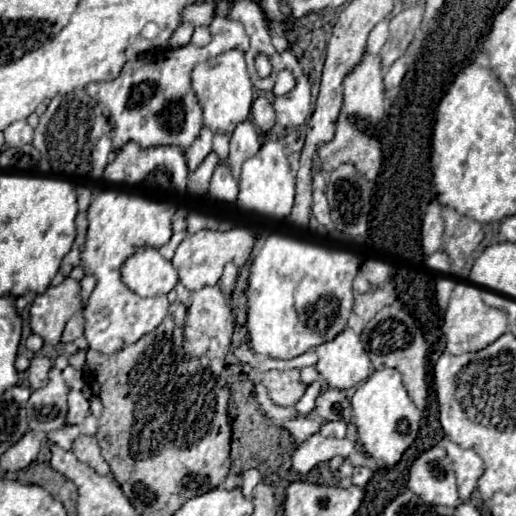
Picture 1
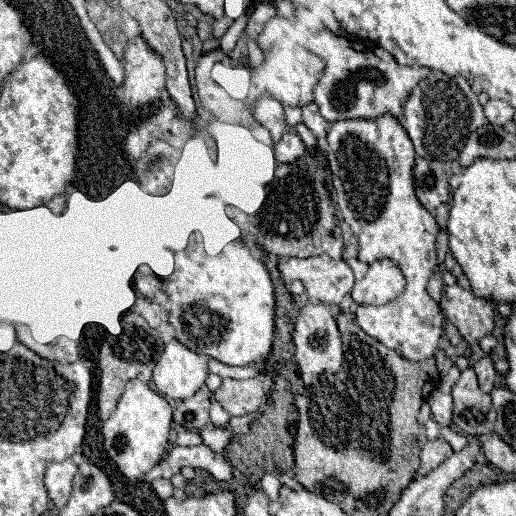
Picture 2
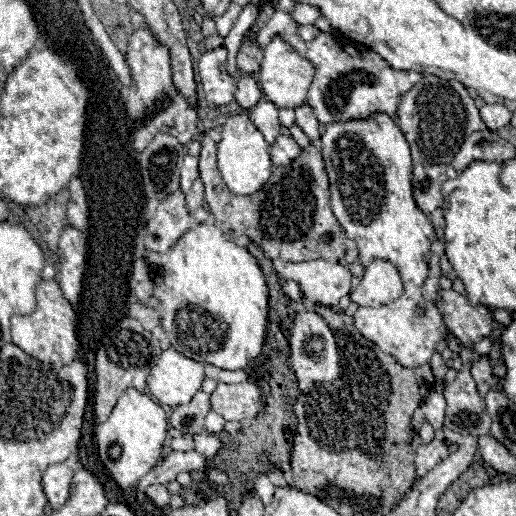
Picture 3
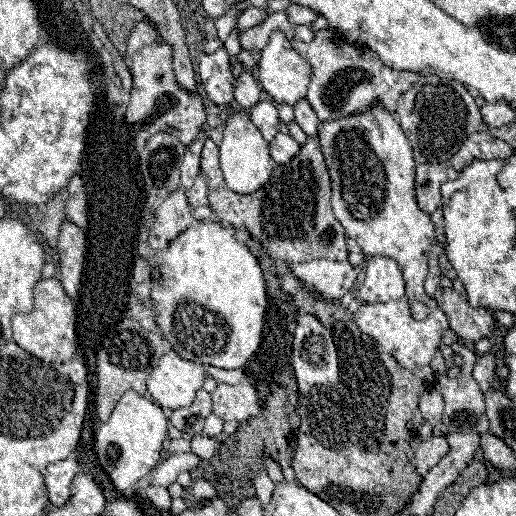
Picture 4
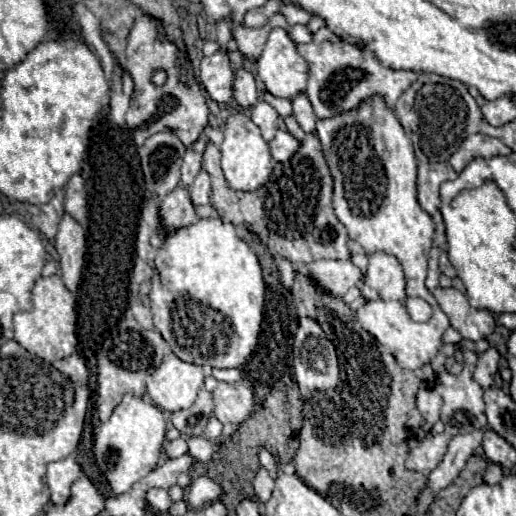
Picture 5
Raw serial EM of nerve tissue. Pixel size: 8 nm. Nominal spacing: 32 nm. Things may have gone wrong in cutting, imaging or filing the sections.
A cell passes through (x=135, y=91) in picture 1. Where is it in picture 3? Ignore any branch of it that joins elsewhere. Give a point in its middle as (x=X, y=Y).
(x=351, y=82)

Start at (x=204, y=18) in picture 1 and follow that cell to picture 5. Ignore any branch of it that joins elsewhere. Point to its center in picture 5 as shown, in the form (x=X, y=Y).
(x=296, y=16)

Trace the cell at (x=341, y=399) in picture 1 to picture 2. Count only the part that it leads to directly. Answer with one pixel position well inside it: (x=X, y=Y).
(x=194, y=414)

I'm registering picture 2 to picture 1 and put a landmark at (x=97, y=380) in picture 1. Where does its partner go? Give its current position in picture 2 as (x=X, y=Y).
(x=425, y=385)

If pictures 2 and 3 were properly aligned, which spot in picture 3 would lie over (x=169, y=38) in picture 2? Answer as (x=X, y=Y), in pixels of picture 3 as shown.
(x=174, y=34)

